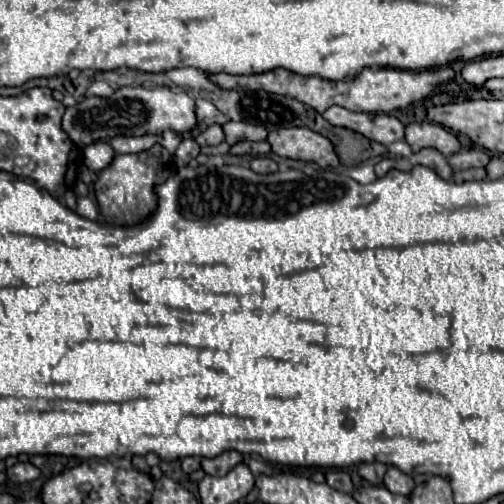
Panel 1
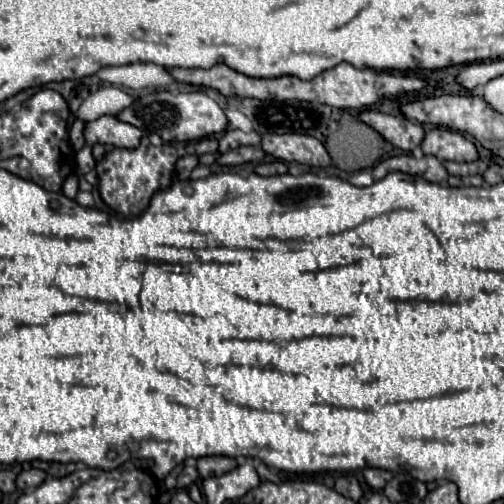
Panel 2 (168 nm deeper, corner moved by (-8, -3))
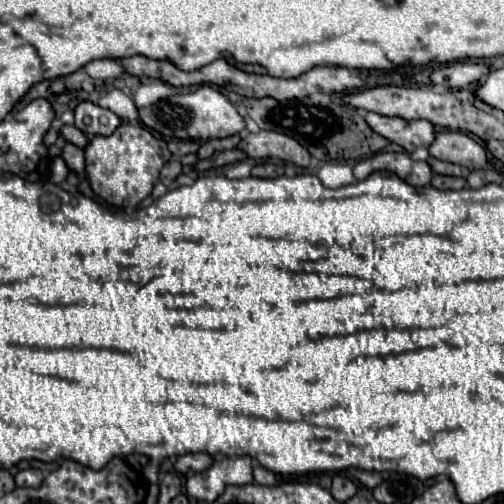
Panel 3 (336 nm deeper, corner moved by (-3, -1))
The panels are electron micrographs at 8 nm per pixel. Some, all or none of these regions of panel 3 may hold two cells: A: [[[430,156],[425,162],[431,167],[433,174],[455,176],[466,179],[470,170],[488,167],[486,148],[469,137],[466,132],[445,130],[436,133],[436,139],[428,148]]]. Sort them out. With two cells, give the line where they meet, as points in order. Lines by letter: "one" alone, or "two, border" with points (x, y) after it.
A: two, border (430, 156), (461, 164), (470, 169)

